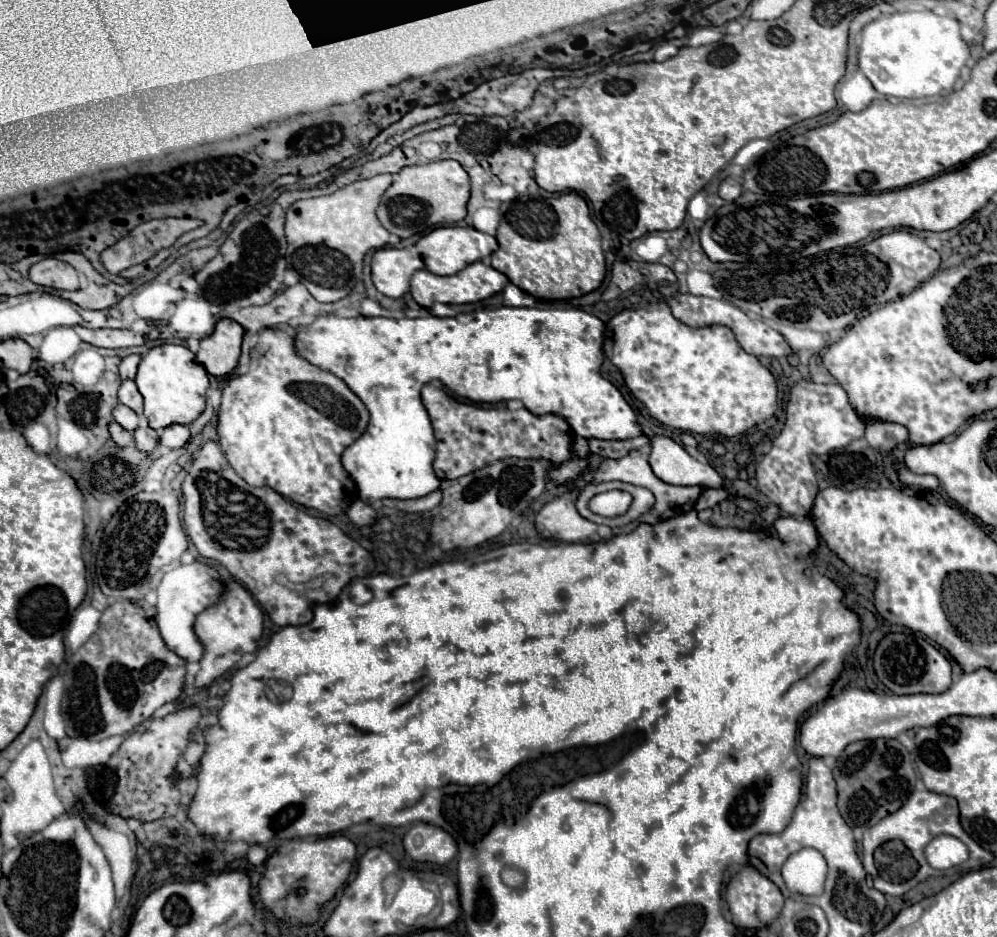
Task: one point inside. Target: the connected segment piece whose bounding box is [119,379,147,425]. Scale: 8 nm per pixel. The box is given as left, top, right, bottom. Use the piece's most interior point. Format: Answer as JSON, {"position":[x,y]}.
{"position":[129,395]}

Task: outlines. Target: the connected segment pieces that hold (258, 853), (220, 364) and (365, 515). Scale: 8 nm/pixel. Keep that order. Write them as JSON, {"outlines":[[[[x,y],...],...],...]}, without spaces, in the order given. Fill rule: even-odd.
{"outlines":[[[[260,845],[251,846],[247,854],[248,862],[255,866],[264,864],[267,858],[267,852]]],[[[221,319],[215,331],[201,339],[201,349],[197,353],[197,361],[201,361],[207,373],[215,377],[229,375],[241,355],[241,339],[245,329],[233,319]]],[[[357,499],[357,501],[349,507],[347,515],[349,515],[349,519],[351,519],[355,525],[369,525],[369,523],[373,523],[373,521],[377,519],[375,507],[369,505],[369,503],[365,503],[365,501],[361,501],[361,499]]]]}

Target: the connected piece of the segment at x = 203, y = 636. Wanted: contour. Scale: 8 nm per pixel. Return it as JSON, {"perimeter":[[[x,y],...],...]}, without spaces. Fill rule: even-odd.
{"perimeter":[[[231,581],[225,585],[221,599],[197,615],[195,635],[205,649],[199,661],[199,673],[195,675],[195,687],[207,687],[227,673],[243,657],[243,653],[257,651],[257,637],[263,635],[263,611],[243,585]]]}

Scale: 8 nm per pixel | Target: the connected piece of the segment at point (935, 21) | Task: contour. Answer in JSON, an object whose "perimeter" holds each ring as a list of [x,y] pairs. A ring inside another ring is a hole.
{"perimeter":[[[911,11],[911,13],[893,13],[883,19],[871,21],[863,29],[863,41],[859,51],[859,69],[867,75],[873,87],[885,97],[897,99],[923,99],[939,95],[953,89],[961,67],[969,59],[969,47],[959,33],[959,21],[953,17],[941,17],[933,11]]]}

